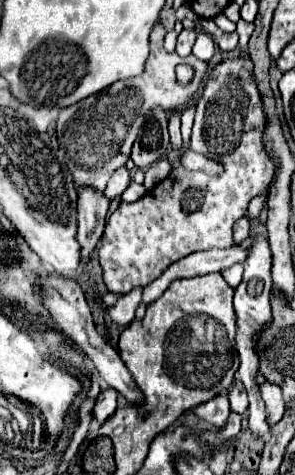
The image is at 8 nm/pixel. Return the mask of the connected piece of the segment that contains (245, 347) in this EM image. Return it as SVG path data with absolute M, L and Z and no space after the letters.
M255 237L251 247L249 247L249 257L245 261L245 273L241 285L235 289L235 313L237 313L237 351L241 357L239 365L239 379L243 381L247 395L249 395L249 429L253 431L255 437L265 437L269 433L269 425L265 421L265 403L259 395L259 385L257 385L257 373L259 373L259 357L255 353L259 333L265 331L265 327L271 323L271 251L269 243L265 237Z

